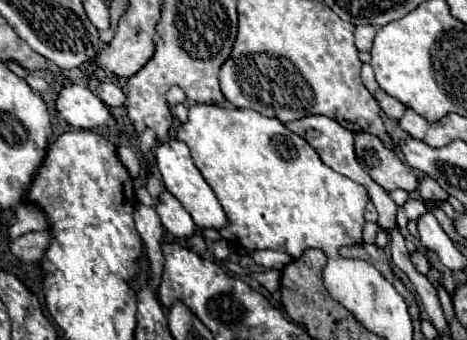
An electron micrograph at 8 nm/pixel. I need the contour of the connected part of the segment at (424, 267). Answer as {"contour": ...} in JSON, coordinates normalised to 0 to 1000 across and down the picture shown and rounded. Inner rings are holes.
{"contour":[[[895,735],[882,741],[882,747],[878,747],[878,771],[891,782],[891,794],[895,794],[899,806],[912,812],[912,806],[921,800],[921,771],[916,771],[916,759],[912,759],[904,741],[895,741]]]}

